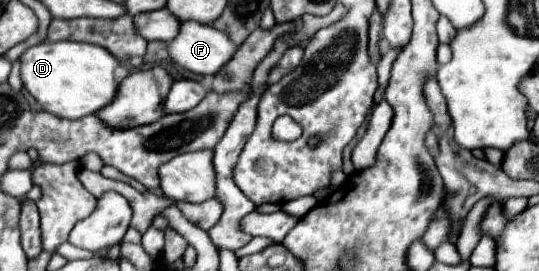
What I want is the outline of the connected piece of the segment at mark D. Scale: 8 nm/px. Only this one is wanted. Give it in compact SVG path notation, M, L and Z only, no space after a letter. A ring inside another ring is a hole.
M45 41L29 47L21 55L21 79L27 91L47 113L63 119L79 119L101 111L115 97L119 85L115 79L115 69L119 65L119 59L99 45Z

